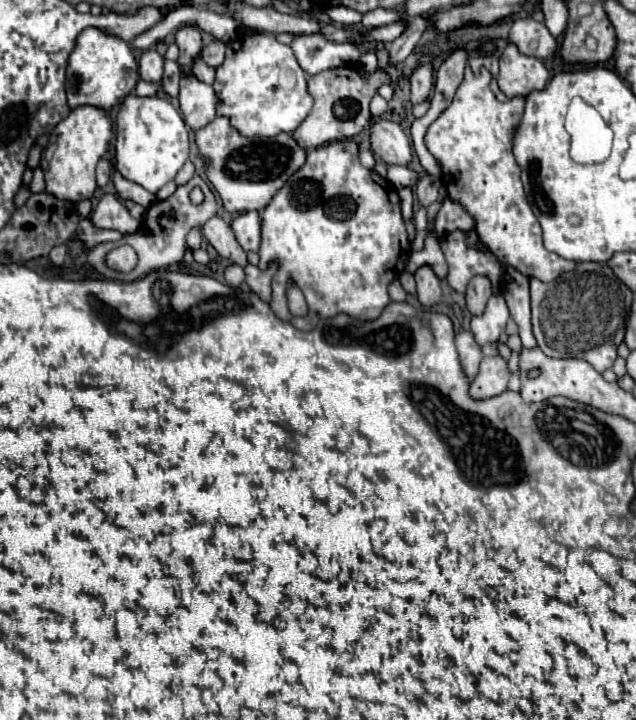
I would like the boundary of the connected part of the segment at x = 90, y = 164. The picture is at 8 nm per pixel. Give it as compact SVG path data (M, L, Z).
M77 106L71 114L59 122L55 128L55 144L45 150L41 166L45 170L45 182L51 194L57 198L67 198L71 202L81 202L83 198L91 198L95 184L95 166L101 156L107 154L109 144L113 140L113 120L107 110L97 106Z

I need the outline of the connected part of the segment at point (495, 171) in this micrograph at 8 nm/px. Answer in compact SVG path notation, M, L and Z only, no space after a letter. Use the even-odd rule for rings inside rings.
M467 66L451 106L431 124L425 142L429 152L441 162L443 184L447 186L449 198L463 204L475 218L475 230L483 244L499 260L537 260L535 274L551 274L547 280L555 280L567 270L573 270L575 262L543 246L539 220L523 192L521 168L511 150L511 130L523 116L525 98L515 96L499 102L489 82L489 70L481 68L481 74L475 76Z

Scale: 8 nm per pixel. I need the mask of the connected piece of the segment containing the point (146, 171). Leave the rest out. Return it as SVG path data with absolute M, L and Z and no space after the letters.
M129 94L119 106L115 134L117 170L121 172L121 176L135 184L141 184L151 194L157 194L159 188L173 180L189 158L189 134L185 122L179 110L175 110L169 100L159 96L139 98L135 94Z

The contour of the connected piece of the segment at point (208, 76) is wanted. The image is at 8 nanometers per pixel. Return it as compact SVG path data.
M195 58L195 76L205 82L205 84L213 84L215 82L215 70L213 66L207 66L203 60Z

